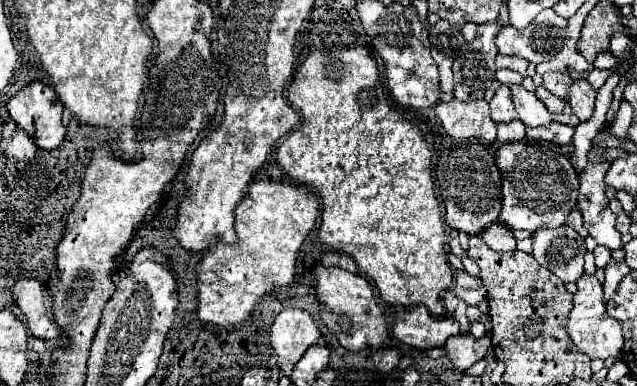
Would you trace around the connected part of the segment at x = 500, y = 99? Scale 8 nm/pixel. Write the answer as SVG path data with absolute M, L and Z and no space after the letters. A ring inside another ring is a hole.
M502 85L498 89L498 93L494 95L494 99L490 101L490 115L496 123L508 123L512 119L518 119L516 109L512 107L512 97L510 97L510 89L506 85Z

